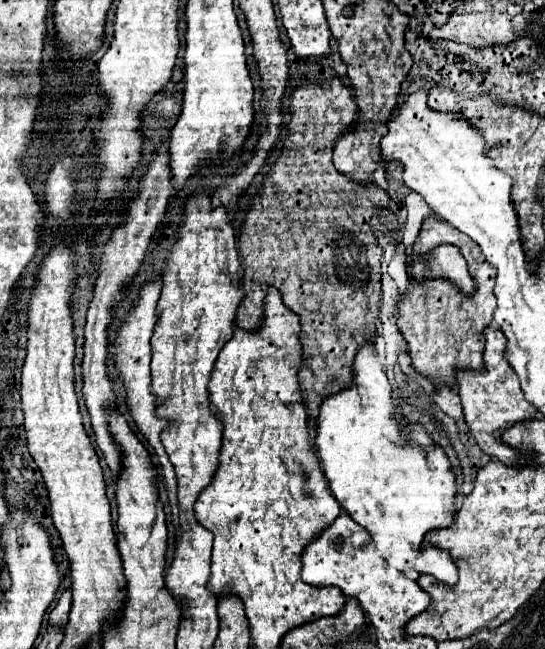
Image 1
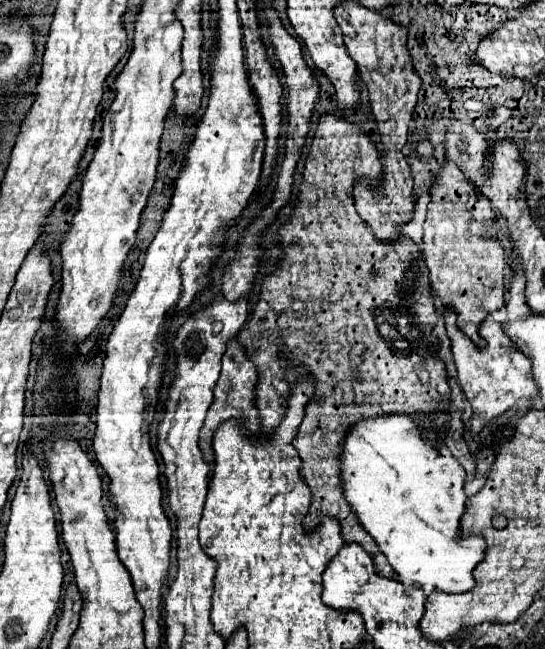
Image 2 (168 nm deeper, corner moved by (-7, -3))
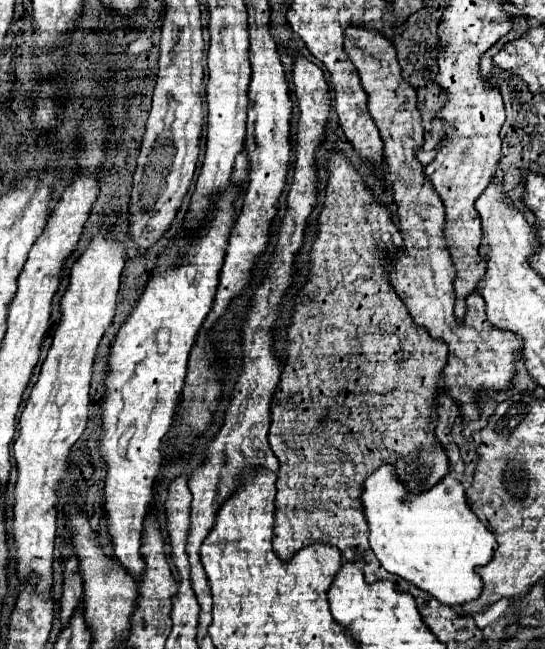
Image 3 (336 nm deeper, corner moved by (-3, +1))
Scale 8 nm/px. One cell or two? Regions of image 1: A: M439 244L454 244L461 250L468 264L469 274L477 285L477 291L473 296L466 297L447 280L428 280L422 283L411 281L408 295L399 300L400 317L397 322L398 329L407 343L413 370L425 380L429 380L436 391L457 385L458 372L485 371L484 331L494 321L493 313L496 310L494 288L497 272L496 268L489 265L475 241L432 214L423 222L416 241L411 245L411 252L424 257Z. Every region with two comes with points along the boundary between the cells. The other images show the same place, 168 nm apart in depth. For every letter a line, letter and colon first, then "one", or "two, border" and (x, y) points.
A: one

